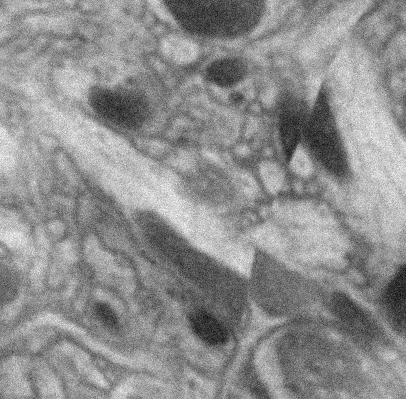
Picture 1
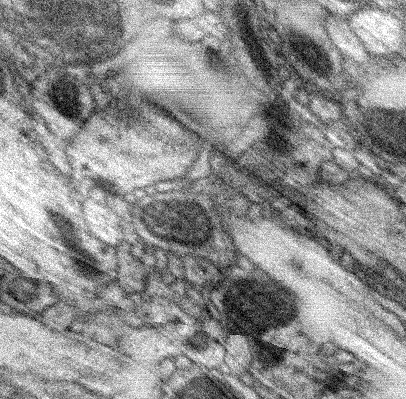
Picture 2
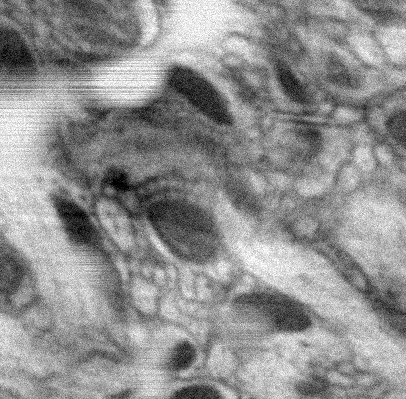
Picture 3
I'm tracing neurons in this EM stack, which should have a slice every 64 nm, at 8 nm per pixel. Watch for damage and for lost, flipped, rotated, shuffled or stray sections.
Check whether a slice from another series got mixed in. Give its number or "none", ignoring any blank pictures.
none

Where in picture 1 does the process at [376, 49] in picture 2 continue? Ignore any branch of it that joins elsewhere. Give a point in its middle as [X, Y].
[14, 376]

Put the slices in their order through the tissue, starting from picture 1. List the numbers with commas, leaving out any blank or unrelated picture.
1, 3, 2

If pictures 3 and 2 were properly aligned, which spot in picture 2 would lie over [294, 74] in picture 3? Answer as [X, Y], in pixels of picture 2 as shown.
[264, 53]

